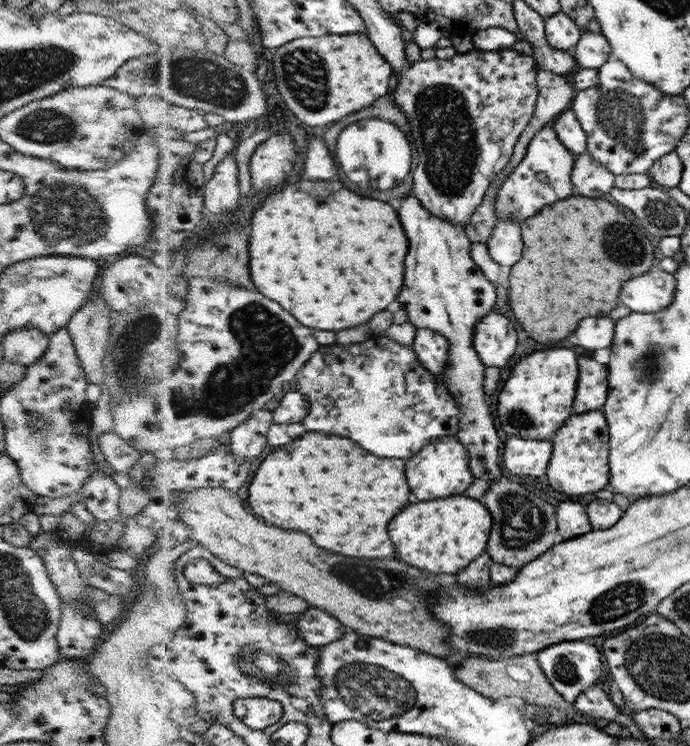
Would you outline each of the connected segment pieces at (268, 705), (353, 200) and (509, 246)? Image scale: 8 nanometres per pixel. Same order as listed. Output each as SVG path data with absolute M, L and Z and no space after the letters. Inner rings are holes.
M241 698L236 701L236 715L256 730L268 729L278 724L286 714L284 703L270 698Z
M300 182L300 184L290 186L290 196L288 196L288 186L282 192L270 196L268 202L260 210L256 210L252 224L254 224L254 232L252 232L252 276L254 276L254 282L258 284L260 292L268 294L268 298L276 298L276 302L280 302L282 306L288 306L288 310L292 310L292 314L296 314L296 318L300 318L300 322L304 322L304 326L312 326L312 328L320 328L320 330L354 328L354 326L370 322L378 312L388 310L388 306L394 304L398 300L398 296L402 295L404 276L406 276L408 236L406 236L404 226L400 226L398 210L388 202L360 196L360 194L352 192L350 188L346 188L342 182Z
M500 219L486 242L488 255L500 266L514 266L522 256L522 230L516 219Z

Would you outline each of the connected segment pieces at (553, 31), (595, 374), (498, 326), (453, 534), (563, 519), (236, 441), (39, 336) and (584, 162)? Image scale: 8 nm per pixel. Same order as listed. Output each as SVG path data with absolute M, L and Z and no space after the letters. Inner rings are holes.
M563 12L545 18L545 35L552 48L571 52L583 33L578 24Z
M580 356L580 394L576 394L576 414L603 408L610 392L609 376L610 371L604 364Z
M491 311L475 326L474 347L484 366L502 368L516 350L514 324Z
M452 495L430 502L410 504L396 518L396 522L392 522L392 540L410 566L434 574L444 572L457 575L487 550L492 523L490 511L479 500Z
M562 502L557 510L557 529L565 539L582 537L592 531L591 521L587 515L587 507L578 502Z
M260 409L259 413L231 432L229 450L232 450L236 456L256 460L266 452L270 444L269 434L275 424L275 411Z
M23 326L18 330L10 330L3 336L1 344L4 359L30 367L44 356L49 345L49 337L33 326Z
M584 152L577 155L572 170L572 184L578 195L596 198L614 188L615 174L599 164L594 157Z

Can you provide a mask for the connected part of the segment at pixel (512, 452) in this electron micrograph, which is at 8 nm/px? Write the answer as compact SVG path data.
M508 436L504 448L504 466L512 474L544 476L552 454L552 442L548 440L524 440Z

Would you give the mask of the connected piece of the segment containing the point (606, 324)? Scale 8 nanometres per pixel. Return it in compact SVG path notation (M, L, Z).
M586 318L580 322L580 330L576 330L578 344L588 350L608 348L614 336L614 320L612 318Z

